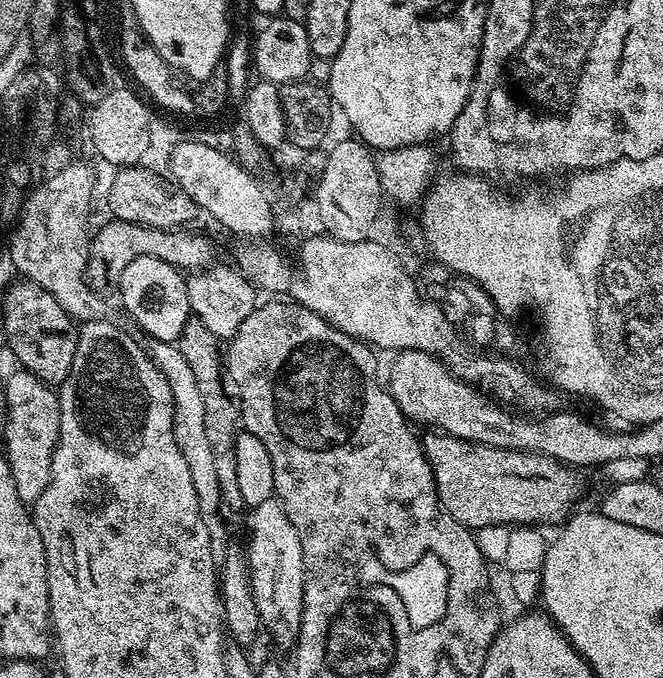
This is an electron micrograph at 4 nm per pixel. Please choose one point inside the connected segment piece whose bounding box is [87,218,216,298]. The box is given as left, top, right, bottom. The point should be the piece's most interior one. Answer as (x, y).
(116, 244)

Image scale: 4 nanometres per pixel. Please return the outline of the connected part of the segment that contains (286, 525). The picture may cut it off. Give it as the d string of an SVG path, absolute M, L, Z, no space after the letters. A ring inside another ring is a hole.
M273 498L262 502L257 508L251 509L252 517L248 520L248 528L252 533L249 534L249 544L246 544L246 555L248 557L248 569L250 570L250 578L252 579L252 593L254 594L254 606L258 606L258 614L260 622L265 633L269 632L282 647L291 649L295 645L298 634L300 633L300 623L302 622L302 610L304 609L304 567L302 566L302 542L298 542L298 530L294 530L294 526L290 522L290 518L286 514L286 510L280 505L279 500Z

